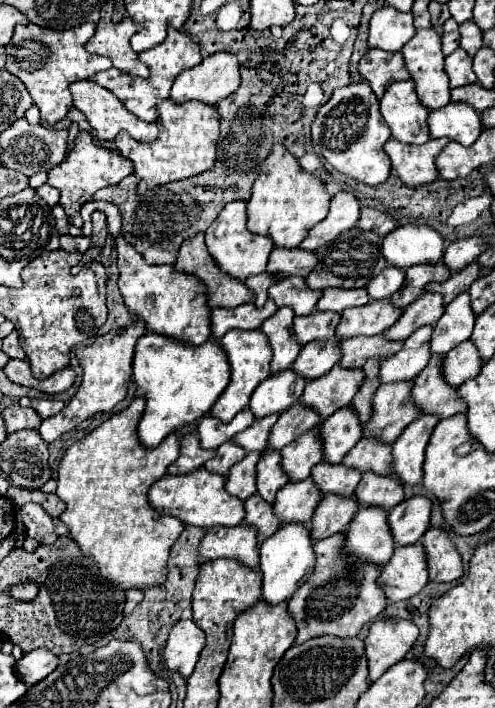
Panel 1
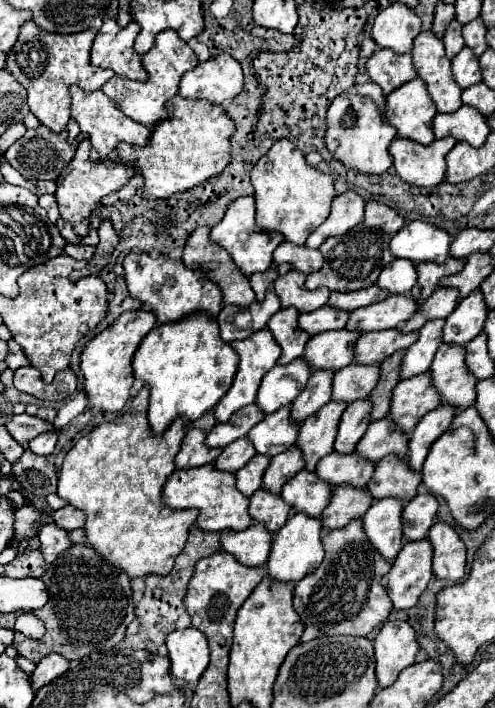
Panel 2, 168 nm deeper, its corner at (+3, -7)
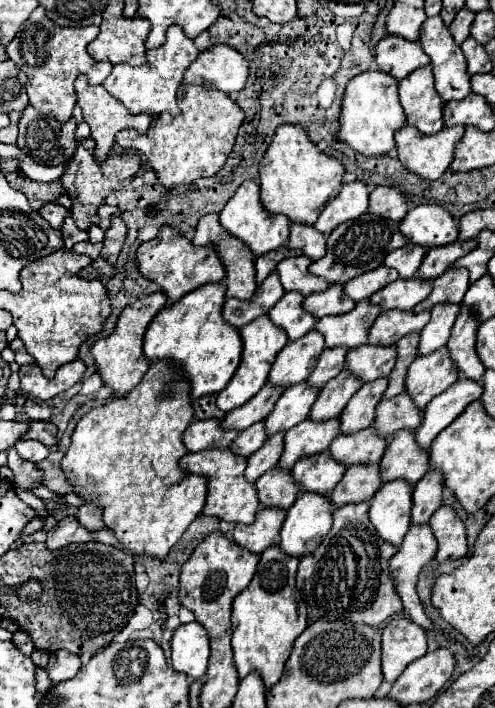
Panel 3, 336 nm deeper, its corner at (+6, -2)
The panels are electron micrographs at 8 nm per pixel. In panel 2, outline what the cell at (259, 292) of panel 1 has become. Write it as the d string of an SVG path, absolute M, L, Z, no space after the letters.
M276 265L268 267L264 273L258 273L258 275L252 275L252 277L250 277L250 285L252 285L254 293L256 293L256 301L260 301L260 303L264 301L266 291L270 289L270 285L272 285L278 277L280 277L280 273L278 273L278 267L276 267Z

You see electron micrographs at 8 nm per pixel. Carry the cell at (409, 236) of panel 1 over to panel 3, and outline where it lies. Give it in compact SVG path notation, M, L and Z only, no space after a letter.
M421 204L409 210L401 222L401 232L425 248L451 244L459 236L457 220L439 204Z

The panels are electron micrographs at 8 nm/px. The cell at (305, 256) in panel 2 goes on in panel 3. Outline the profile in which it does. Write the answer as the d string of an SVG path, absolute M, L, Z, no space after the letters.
M293 222L287 246L301 248L305 256L309 256L311 260L319 260L327 252L327 236L323 232L319 232L315 226Z

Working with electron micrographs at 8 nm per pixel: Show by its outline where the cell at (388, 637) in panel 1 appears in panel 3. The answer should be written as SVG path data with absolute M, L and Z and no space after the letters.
M395 616L383 628L383 676L395 682L403 670L427 654L425 630L405 616Z

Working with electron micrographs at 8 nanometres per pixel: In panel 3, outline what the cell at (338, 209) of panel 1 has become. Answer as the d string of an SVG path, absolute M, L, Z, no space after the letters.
M355 180L355 182L343 184L341 194L325 206L325 210L321 212L321 216L313 226L317 226L317 230L323 234L331 234L341 222L355 220L367 208L369 208L369 190L365 182Z

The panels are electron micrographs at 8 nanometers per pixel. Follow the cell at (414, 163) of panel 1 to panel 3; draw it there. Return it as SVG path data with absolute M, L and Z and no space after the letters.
M403 126L395 134L399 160L425 180L437 180L453 162L453 150L463 138L465 126L443 128L437 134L421 134L413 126Z

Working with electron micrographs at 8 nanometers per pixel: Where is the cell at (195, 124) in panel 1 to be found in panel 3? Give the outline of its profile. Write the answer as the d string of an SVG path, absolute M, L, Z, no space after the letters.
M181 86L179 104L181 114L171 116L169 112L163 112L155 116L145 134L139 134L133 128L117 132L117 144L123 150L145 154L149 166L157 172L159 182L167 188L173 184L191 184L197 178L215 176L233 150L237 130L245 120L245 112L229 94L207 86Z

